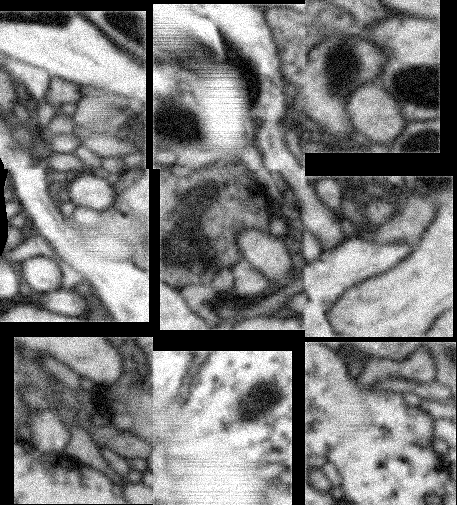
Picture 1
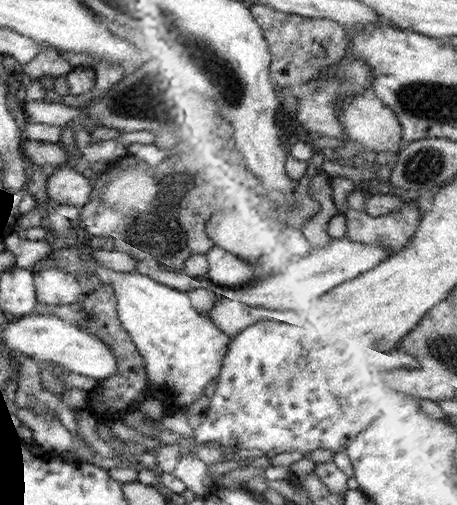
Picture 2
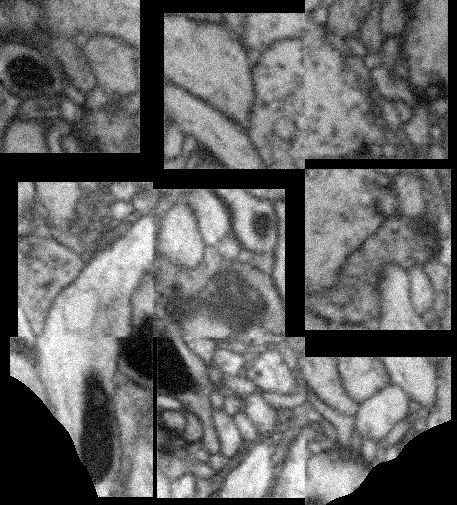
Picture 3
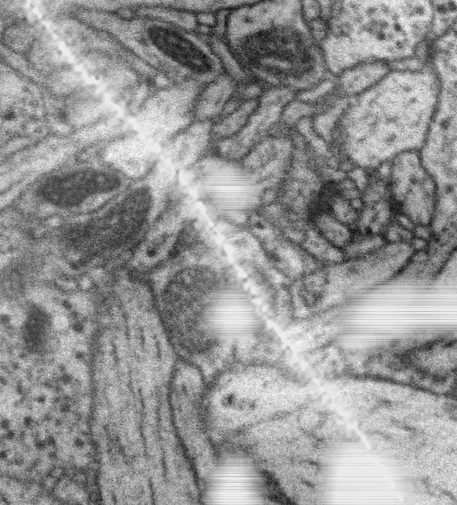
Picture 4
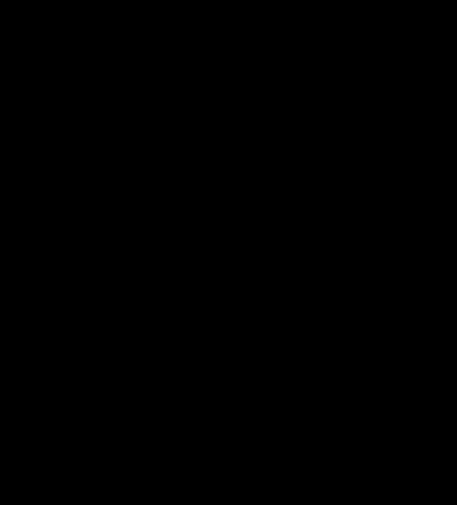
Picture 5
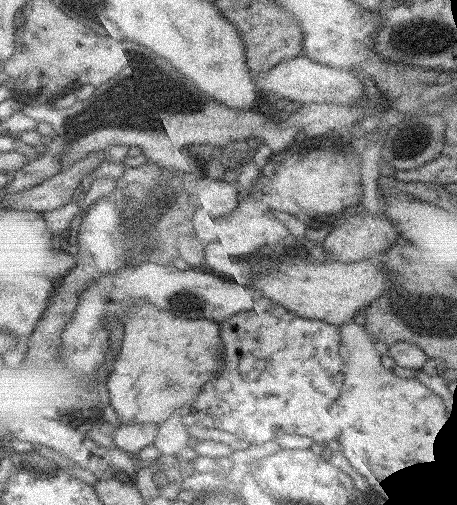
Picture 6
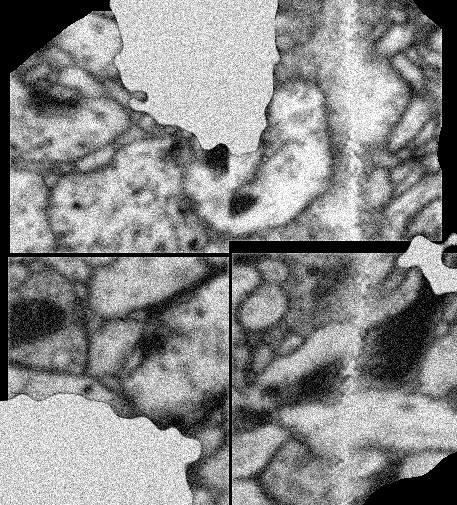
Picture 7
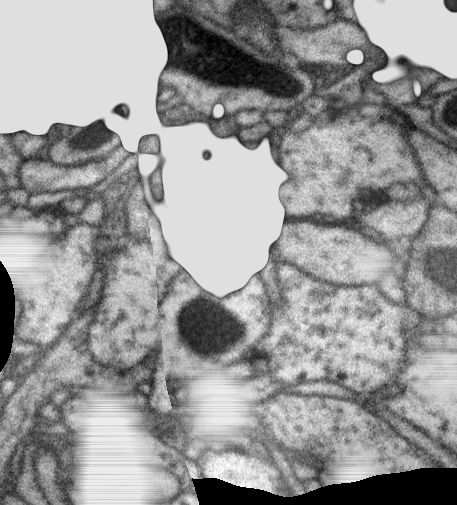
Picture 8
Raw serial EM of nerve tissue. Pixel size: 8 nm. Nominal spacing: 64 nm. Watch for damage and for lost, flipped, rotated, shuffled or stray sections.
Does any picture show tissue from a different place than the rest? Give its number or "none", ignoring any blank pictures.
4

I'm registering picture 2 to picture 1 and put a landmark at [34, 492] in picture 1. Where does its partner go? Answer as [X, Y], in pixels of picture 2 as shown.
[34, 491]

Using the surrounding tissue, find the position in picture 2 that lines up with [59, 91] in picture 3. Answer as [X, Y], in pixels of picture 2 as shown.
[391, 179]

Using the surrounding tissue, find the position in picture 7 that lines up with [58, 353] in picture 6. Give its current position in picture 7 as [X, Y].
[317, 98]

